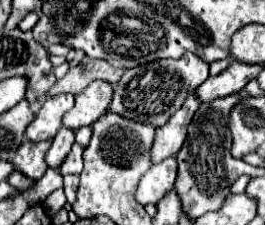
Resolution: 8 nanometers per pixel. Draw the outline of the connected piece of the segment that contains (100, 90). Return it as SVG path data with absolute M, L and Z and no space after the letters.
M102 80L90 82L78 96L76 104L70 112L64 116L64 126L78 130L80 126L90 126L94 120L98 120L106 108L110 106L110 96L114 94L114 86L106 84Z

